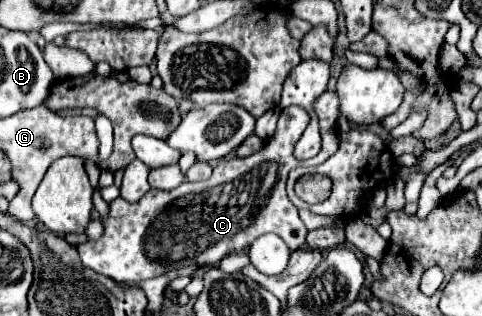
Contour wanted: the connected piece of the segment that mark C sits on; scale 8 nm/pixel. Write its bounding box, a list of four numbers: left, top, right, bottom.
[78,92,338,282]

